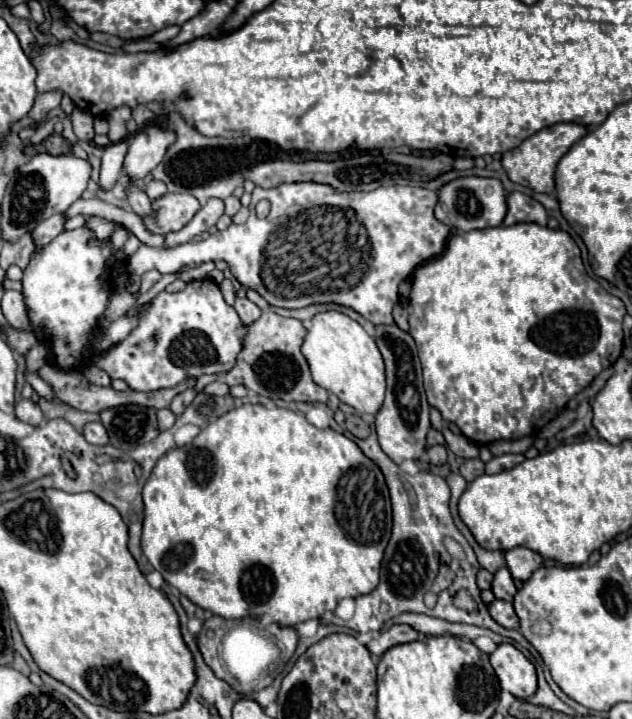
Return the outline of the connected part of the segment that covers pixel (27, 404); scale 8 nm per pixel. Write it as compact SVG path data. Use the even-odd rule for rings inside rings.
M21 399L15 405L15 415L17 415L17 419L21 419L23 423L29 423L33 427L37 427L41 423L41 419L43 419L39 405L33 403L33 401L29 401L29 399Z

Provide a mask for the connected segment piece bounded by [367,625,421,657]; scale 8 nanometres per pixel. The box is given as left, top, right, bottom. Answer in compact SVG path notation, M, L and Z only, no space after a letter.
M393 625L393 627L381 631L381 635L377 639L367 643L367 649L373 655L381 657L389 647L395 647L401 643L411 643L411 641L417 641L419 637L421 637L421 633L415 631L411 625Z

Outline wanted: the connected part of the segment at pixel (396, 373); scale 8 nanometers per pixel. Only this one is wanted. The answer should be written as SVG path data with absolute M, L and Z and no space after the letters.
M397 323L375 325L373 331L375 331L373 339L385 361L385 379L387 379L385 401L375 415L379 445L395 463L401 463L405 459L419 459L425 453L425 435L431 425L429 425L429 403L423 391L421 363L417 357L415 341L407 331L399 329Z

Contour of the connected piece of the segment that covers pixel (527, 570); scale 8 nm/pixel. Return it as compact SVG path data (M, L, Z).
M515 547L505 555L507 555L507 567L511 575L519 581L527 581L533 575L533 571L543 565L543 557L527 547Z

